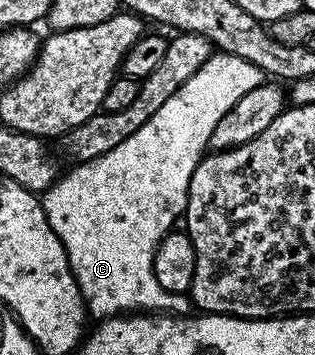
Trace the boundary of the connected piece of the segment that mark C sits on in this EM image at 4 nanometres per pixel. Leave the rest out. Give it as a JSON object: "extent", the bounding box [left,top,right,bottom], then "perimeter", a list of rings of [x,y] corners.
{"extent":[42,53,266,320],"perimeter":[[[213,53],[212,58],[206,60],[206,64],[202,64],[202,68],[198,68],[198,72],[194,72],[194,76],[190,76],[190,80],[186,80],[186,84],[182,84],[182,88],[178,88],[178,92],[174,92],[174,96],[170,96],[170,100],[166,100],[166,104],[162,104],[162,108],[158,108],[158,112],[154,112],[154,116],[150,116],[150,120],[146,120],[146,124],[142,124],[142,128],[138,128],[138,132],[134,132],[134,136],[129,136],[127,140],[122,140],[122,144],[118,144],[118,148],[106,152],[106,156],[98,156],[93,162],[82,162],[73,165],[73,170],[65,178],[63,175],[43,195],[42,201],[44,211],[48,217],[48,223],[53,232],[60,237],[60,242],[68,254],[68,265],[72,267],[72,273],[76,275],[76,283],[80,293],[84,296],[86,310],[91,317],[93,314],[96,320],[103,320],[117,316],[128,316],[133,312],[155,312],[173,316],[188,316],[193,313],[194,307],[189,295],[166,292],[166,288],[162,288],[162,284],[158,284],[158,280],[152,271],[158,244],[175,227],[172,225],[181,221],[184,209],[188,203],[190,176],[194,176],[194,168],[199,164],[202,157],[202,150],[199,150],[196,146],[191,146],[188,141],[191,140],[193,134],[194,137],[200,138],[201,143],[206,144],[210,140],[210,132],[214,132],[214,124],[218,124],[218,120],[222,120],[222,116],[226,116],[226,112],[230,112],[230,108],[234,108],[234,104],[238,104],[238,100],[242,100],[242,96],[246,96],[246,92],[250,92],[252,88],[258,88],[264,81],[266,81],[265,74],[254,64],[250,64],[250,60],[242,60],[233,54]]]}

